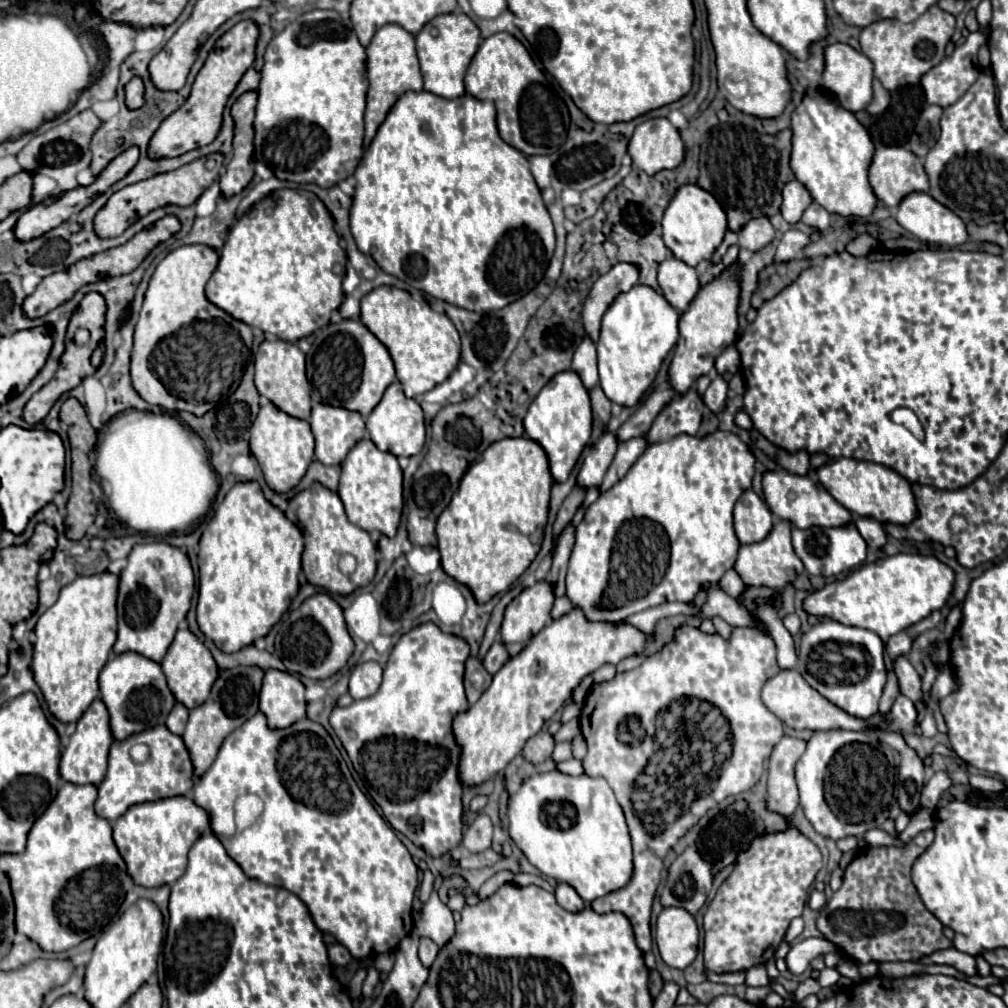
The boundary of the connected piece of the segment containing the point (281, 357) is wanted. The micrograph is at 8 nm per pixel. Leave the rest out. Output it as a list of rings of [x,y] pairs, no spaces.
[[[276,339],[276,341],[264,341],[258,347],[256,361],[254,361],[254,383],[260,395],[268,397],[276,407],[280,407],[284,413],[308,419],[310,417],[310,383],[306,379],[306,359],[304,353],[288,341]]]

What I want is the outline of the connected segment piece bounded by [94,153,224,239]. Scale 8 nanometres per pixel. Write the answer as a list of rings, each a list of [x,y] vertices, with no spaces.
[[[212,153],[212,155],[206,155],[206,157],[200,157],[176,171],[170,171],[170,173],[164,173],[164,175],[154,175],[152,179],[144,179],[144,181],[138,181],[134,185],[128,185],[120,191],[116,191],[108,201],[106,205],[94,215],[94,231],[100,239],[108,239],[108,237],[118,237],[122,235],[134,221],[138,221],[140,217],[148,215],[150,211],[158,209],[158,207],[166,207],[166,205],[178,205],[178,207],[188,207],[192,205],[204,189],[208,189],[214,179],[218,177],[220,169],[222,169],[222,163],[224,163],[224,157],[218,155],[218,153]]]

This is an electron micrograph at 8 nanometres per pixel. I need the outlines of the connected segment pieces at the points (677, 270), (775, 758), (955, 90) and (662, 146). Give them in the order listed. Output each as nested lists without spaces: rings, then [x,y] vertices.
[[[670,257],[660,263],[658,283],[664,297],[670,301],[674,309],[684,313],[700,289],[700,281],[696,269],[686,265],[684,261]]]
[[[782,737],[774,747],[768,765],[768,795],[766,809],[782,815],[788,823],[798,807],[798,789],[794,781],[794,767],[806,751],[806,741],[796,737]]]
[[[970,33],[964,45],[956,47],[950,57],[944,57],[922,77],[920,83],[930,105],[948,107],[968,91],[982,71],[976,53],[984,43],[986,37],[982,33]]]
[[[656,117],[634,129],[628,153],[638,169],[654,175],[656,171],[676,167],[684,157],[684,145],[678,129],[666,117]]]

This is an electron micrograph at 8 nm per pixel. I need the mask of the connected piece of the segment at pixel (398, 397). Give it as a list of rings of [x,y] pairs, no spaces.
[[[394,381],[382,401],[374,407],[374,411],[366,417],[366,429],[370,433],[370,439],[376,443],[376,447],[380,451],[388,451],[388,453],[394,453],[396,457],[400,455],[418,455],[424,447],[424,439],[426,439],[426,427],[424,427],[424,411],[422,407],[414,401],[414,399],[408,399],[400,387],[398,381]]]

